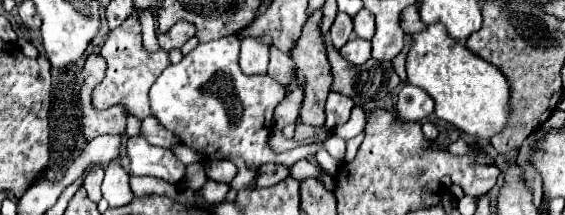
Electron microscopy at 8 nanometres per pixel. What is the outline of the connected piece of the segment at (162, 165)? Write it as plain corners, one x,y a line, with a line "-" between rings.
130,137
126,153
132,175
152,175
168,183
178,183
184,177
184,163
180,163
170,149
158,149
144,137

